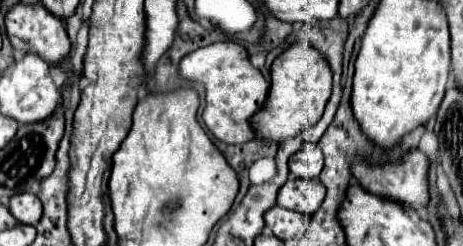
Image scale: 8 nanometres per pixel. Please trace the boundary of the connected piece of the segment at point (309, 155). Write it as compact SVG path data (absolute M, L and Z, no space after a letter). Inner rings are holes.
M305 146L289 158L289 170L303 180L317 180L323 170L323 154L317 146Z

